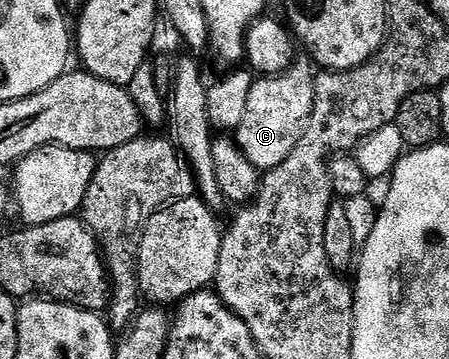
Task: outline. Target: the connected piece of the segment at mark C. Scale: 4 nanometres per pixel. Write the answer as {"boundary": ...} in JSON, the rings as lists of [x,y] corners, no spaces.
{"boundary":[[[294,58],[293,63],[283,73],[267,75],[254,82],[251,94],[247,97],[247,109],[243,109],[243,121],[239,121],[235,132],[237,144],[243,149],[247,161],[262,172],[279,166],[299,145],[299,137],[307,129],[311,117],[315,89],[313,80],[315,67],[308,58]]]}

